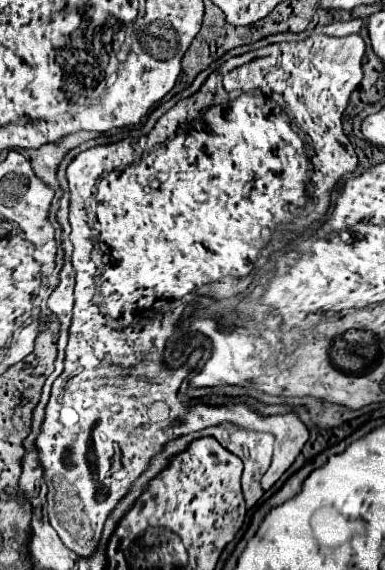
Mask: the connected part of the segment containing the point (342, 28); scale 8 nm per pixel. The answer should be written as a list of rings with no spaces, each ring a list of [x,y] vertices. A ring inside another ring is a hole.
[[[359,17],[351,19],[351,21],[337,21],[331,25],[323,25],[323,27],[315,27],[313,33],[327,33],[327,35],[337,35],[337,37],[345,37],[351,33],[357,33],[361,29],[363,21]]]

